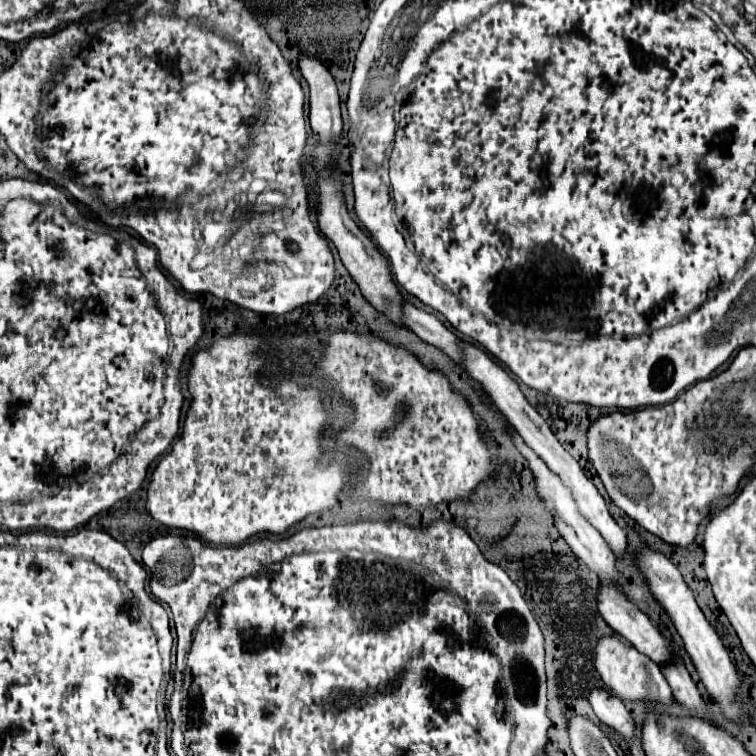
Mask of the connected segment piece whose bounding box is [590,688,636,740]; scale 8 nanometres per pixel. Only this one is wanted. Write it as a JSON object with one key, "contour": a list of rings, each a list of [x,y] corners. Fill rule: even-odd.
{"contour":[[[594,688],[590,692],[590,704],[596,712],[596,716],[610,726],[614,732],[618,732],[620,736],[624,736],[626,740],[630,740],[636,734],[636,724],[634,718],[630,716],[630,712],[626,710],[626,706],[612,694],[608,694],[602,688]]]}

